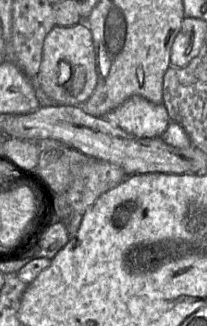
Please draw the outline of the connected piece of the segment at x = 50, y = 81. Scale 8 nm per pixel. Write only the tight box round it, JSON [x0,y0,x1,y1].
[34,21,97,107]

